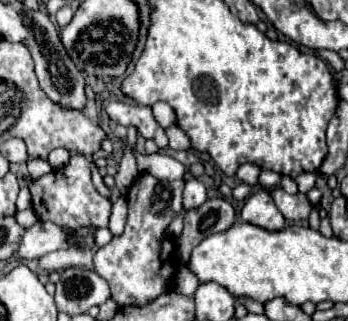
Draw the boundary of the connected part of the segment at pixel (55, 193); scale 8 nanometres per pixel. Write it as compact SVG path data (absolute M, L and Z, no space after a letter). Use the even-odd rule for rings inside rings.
M73 154L71 160L57 170L51 170L49 174L33 180L29 184L29 192L33 198L33 210L41 222L53 222L65 232L71 234L71 244L75 244L81 250L95 248L95 236L93 230L107 226L109 214L111 214L111 202L103 198L91 180L91 160L87 160L83 154ZM79 228L89 228L91 232L85 236L77 236L75 232Z

